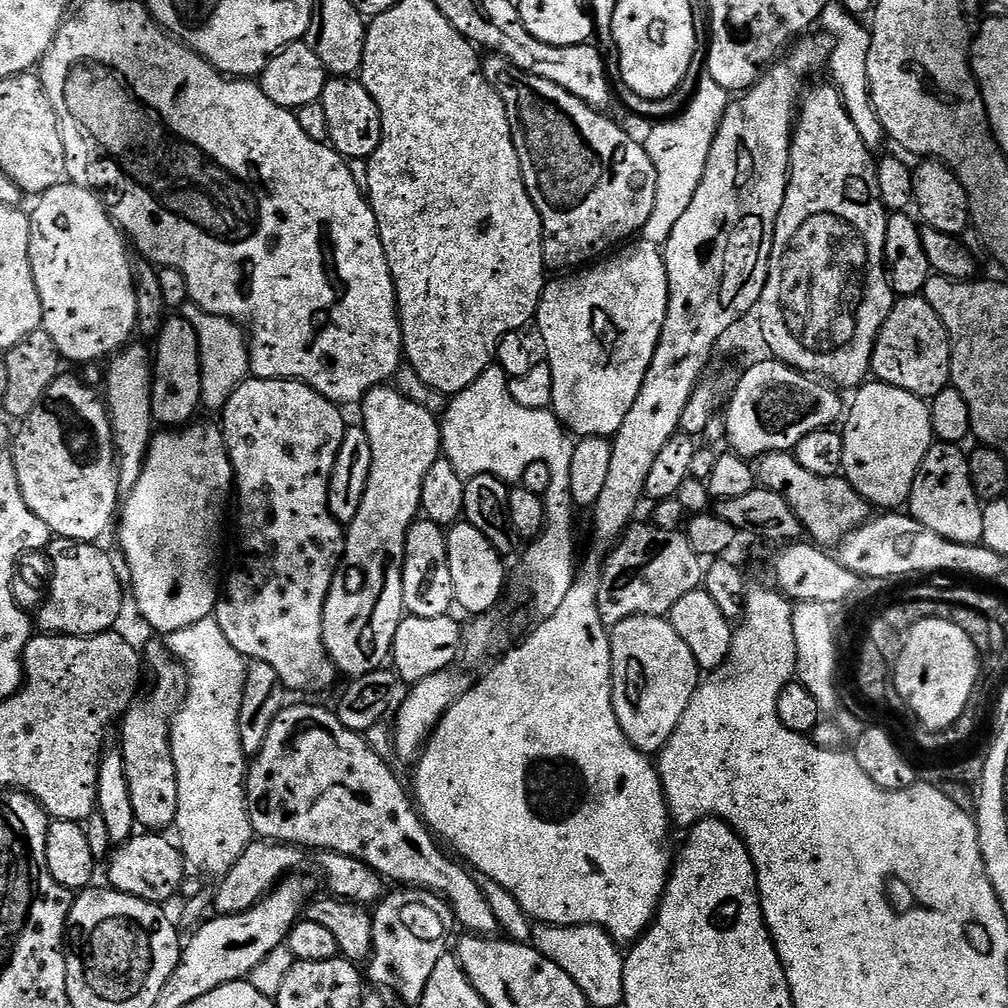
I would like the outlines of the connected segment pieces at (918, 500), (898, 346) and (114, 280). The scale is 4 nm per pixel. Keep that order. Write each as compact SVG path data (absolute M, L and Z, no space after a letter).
M933 443L914 478L907 511L926 530L942 534L950 542L978 544L982 541L982 502L970 482L970 466L965 449L958 444Z
M923 295L901 296L897 299L876 339L870 372L879 383L906 390L921 398L931 398L949 387L952 379L952 339L948 337L946 326L942 326L942 318L938 318L934 306L930 306Z
M61 182L41 192L35 204L36 209L30 212L30 266L38 286L38 298L42 298L42 331L50 334L65 361L88 364L91 360L103 361L115 356L131 341L128 339L132 332L134 336L137 331L132 260L128 256L130 248L125 237L116 221L108 215L103 199L90 188Z

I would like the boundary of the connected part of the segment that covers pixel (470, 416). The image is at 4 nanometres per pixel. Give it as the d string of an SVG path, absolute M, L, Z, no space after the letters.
M404 362L396 371L394 387L402 394L402 398L410 398L410 402L422 406L422 410L430 410L432 416L440 418L444 458L465 480L472 476L488 475L505 482L514 482L512 480L523 477L526 466L540 460L550 466L547 495L567 497L570 490L570 462L574 459L576 449L573 437L560 423L555 412L547 408L528 409L519 406L510 394L508 381L505 371L493 364L470 387L449 400L444 393L434 390L434 386L426 386L426 382L422 382L414 369Z

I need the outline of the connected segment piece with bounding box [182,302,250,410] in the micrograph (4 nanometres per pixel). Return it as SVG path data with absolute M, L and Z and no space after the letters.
M191 302L184 305L182 315L186 322L190 322L190 326L194 326L194 334L198 334L201 405L205 409L208 407L223 410L236 387L250 376L245 329L235 320L206 318L200 307Z

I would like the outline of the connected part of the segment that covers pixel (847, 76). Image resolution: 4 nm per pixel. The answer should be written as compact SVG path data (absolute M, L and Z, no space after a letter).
M859 17L848 18L844 28L836 32L836 40L831 45L828 54L827 71L832 71L831 83L840 92L842 102L846 106L846 114L850 114L850 122L854 122L854 127L858 129L858 134L862 142L873 150L879 150L886 144L884 127L878 118L878 114L872 105L872 95L870 94L870 78L866 74L866 62L870 62L870 42L872 41L871 31L867 27L860 25Z

